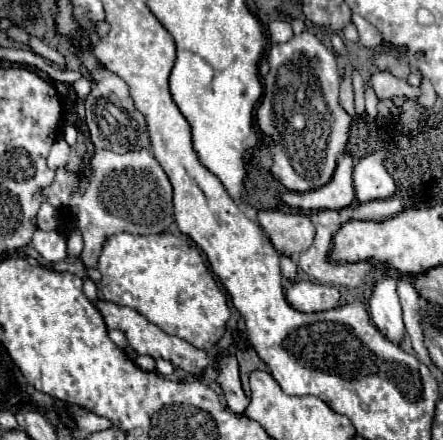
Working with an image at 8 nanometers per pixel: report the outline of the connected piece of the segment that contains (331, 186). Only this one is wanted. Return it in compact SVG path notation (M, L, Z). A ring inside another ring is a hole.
M342 153L338 157L338 167L334 171L334 177L330 183L306 191L306 193L294 193L286 191L282 193L282 201L294 209L302 211L318 211L318 209L344 209L354 199L354 187L352 187L352 155Z

